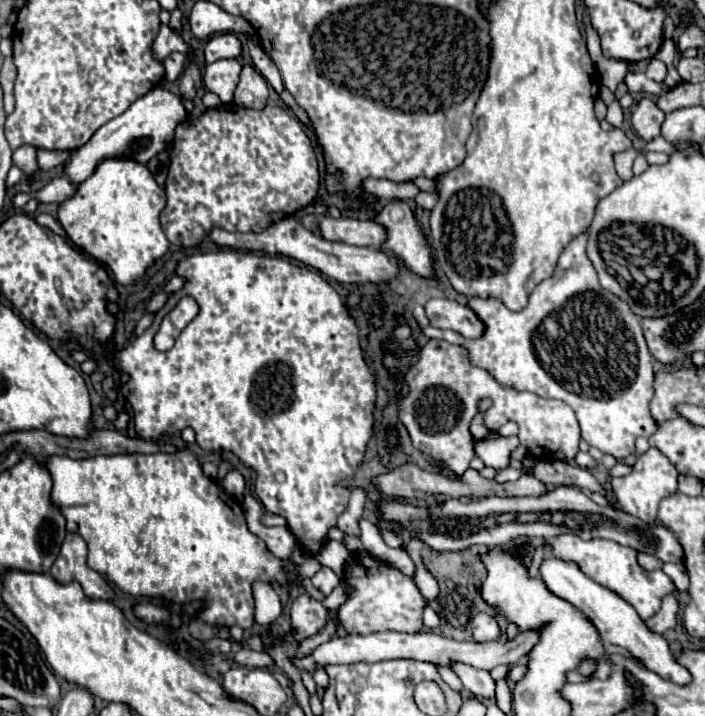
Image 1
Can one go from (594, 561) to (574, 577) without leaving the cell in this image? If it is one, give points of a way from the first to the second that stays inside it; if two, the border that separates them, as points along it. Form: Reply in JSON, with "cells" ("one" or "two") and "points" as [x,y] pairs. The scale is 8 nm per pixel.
{"cells":"two","points":[[550,553],[567,561],[574,561],[589,579],[608,587],[611,591],[615,591],[617,595],[620,595],[627,603],[630,603]]}

